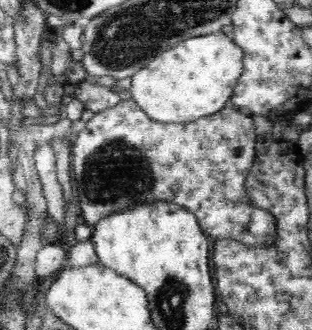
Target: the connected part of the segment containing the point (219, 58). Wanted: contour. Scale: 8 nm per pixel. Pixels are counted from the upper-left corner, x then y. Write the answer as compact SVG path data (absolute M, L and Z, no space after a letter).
M221 32L203 38L189 38L171 50L155 56L127 84L139 108L159 124L191 124L199 118L219 114L225 102L233 98L239 78L243 76L243 50Z

